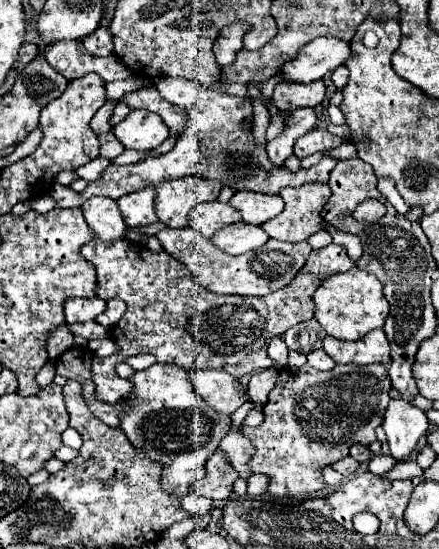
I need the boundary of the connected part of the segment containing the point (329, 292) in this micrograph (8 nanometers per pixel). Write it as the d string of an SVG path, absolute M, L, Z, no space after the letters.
M358 267L324 279L322 285L316 289L316 293L312 295L312 301L316 305L314 319L322 325L322 329L328 335L336 339L346 339L346 341L360 339L368 331L382 327L388 317L388 301L384 297L380 281Z

